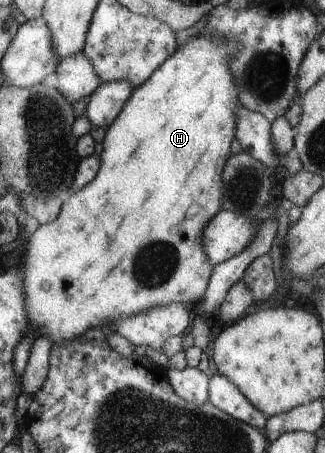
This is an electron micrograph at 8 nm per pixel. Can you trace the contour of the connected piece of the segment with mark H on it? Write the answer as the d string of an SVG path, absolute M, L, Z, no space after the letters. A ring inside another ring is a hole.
M200 35L192 36L162 66L156 69L146 82L133 89L128 101L123 105L122 111L118 113L106 131L101 156L92 154L81 158L76 181L70 195L65 196L58 217L50 223L39 225L34 234L26 241L25 252L21 255L23 257L21 277L23 292L26 295L27 318L29 325L35 331L36 338L40 336L48 338L53 344L72 342L88 330L94 328L109 330L110 325L120 318L130 318L134 314L142 314L156 306L177 303L193 309L202 301L214 271L211 259L205 252L203 231L211 223L211 219L223 209L222 172L231 156L232 147L230 145L234 141L237 118L235 111L238 106L242 106L235 79L229 70L229 61L234 52L235 50L224 39L220 42Z

